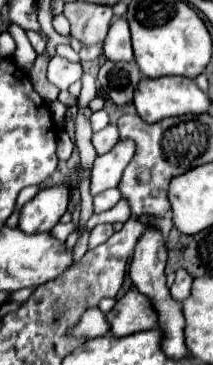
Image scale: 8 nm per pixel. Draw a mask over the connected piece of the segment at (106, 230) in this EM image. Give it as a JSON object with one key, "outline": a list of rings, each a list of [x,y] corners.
{"outline":[[[112,224],[94,226],[94,230],[90,232],[90,248],[96,248],[96,246],[104,244],[112,234],[114,234],[114,226]]]}

